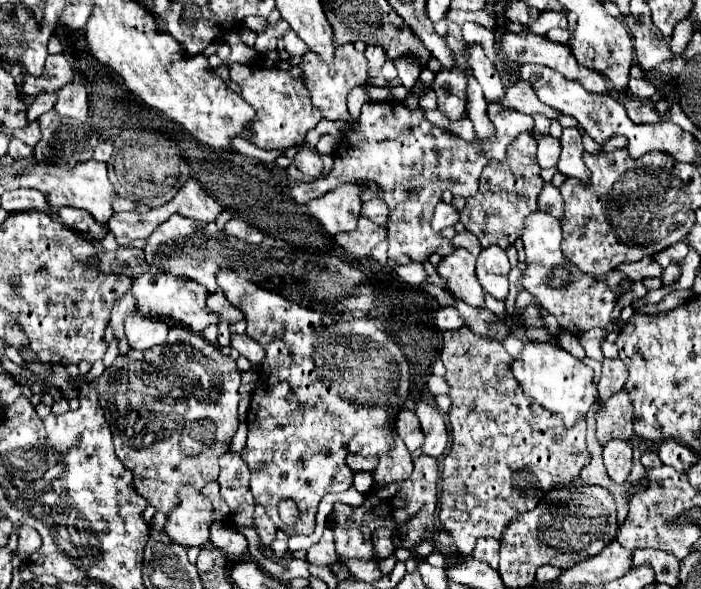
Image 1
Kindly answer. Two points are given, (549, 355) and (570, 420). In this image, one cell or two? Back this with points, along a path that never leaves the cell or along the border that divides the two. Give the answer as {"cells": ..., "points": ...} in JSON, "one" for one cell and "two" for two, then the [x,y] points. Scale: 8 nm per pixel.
{"cells":"one","points":[[557,388]]}

